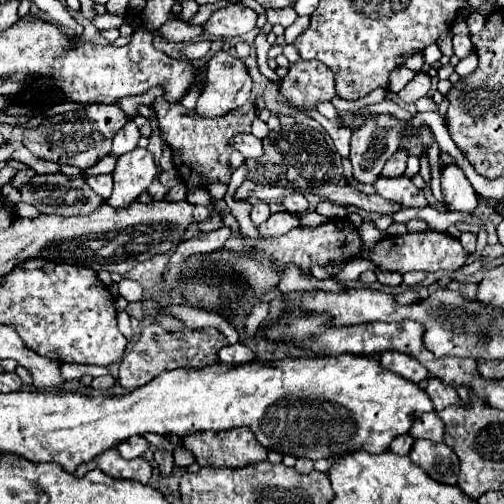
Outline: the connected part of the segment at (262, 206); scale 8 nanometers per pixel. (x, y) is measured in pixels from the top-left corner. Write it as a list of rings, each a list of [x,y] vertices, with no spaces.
[[[257,202],[257,204],[253,206],[253,210],[251,210],[251,220],[259,226],[259,224],[263,224],[267,218],[269,218],[269,206],[267,206],[265,202]]]

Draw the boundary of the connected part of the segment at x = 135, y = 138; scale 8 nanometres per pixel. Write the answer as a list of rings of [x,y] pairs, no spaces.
[[[133,120],[127,122],[127,126],[123,126],[115,138],[113,138],[113,148],[111,148],[111,156],[121,156],[129,150],[135,150],[137,148],[137,142],[139,142],[139,128],[135,126]]]

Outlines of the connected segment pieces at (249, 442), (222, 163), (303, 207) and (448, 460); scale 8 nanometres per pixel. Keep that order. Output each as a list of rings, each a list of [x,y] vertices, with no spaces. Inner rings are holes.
[[[245,428],[221,430],[221,434],[189,434],[183,438],[183,448],[193,452],[201,468],[245,468],[267,460],[267,450]]]
[[[161,96],[153,102],[153,110],[159,120],[161,140],[171,146],[173,164],[175,164],[175,170],[179,172],[183,184],[193,186],[193,188],[205,188],[213,182],[229,184],[229,178],[231,178],[229,156],[233,152],[231,140],[237,134],[251,132],[251,124],[255,120],[255,104],[253,102],[247,102],[239,110],[233,110],[233,112],[213,118],[213,120],[201,118],[199,114],[183,108],[181,104],[169,104]]]
[[[289,194],[283,198],[283,206],[291,212],[291,214],[303,214],[307,212],[307,200],[303,194]]]
[[[415,440],[409,458],[417,466],[421,466],[433,480],[449,486],[457,484],[459,458],[447,444],[443,442],[433,444],[431,440]]]

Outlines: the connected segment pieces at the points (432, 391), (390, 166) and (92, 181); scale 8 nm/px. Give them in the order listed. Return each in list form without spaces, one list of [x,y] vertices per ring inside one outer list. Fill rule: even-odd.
[[[429,376],[427,380],[427,394],[433,400],[433,406],[437,412],[441,412],[445,406],[459,402],[457,390],[453,386],[445,386],[439,378],[433,378],[433,376]]]
[[[397,150],[397,152],[393,154],[393,158],[389,158],[387,164],[383,166],[381,176],[385,176],[385,178],[403,176],[403,172],[405,172],[405,162],[407,162],[407,152],[405,152],[405,150]]]
[[[99,174],[99,176],[89,176],[87,184],[103,198],[107,200],[111,190],[113,190],[113,176],[111,174]]]

